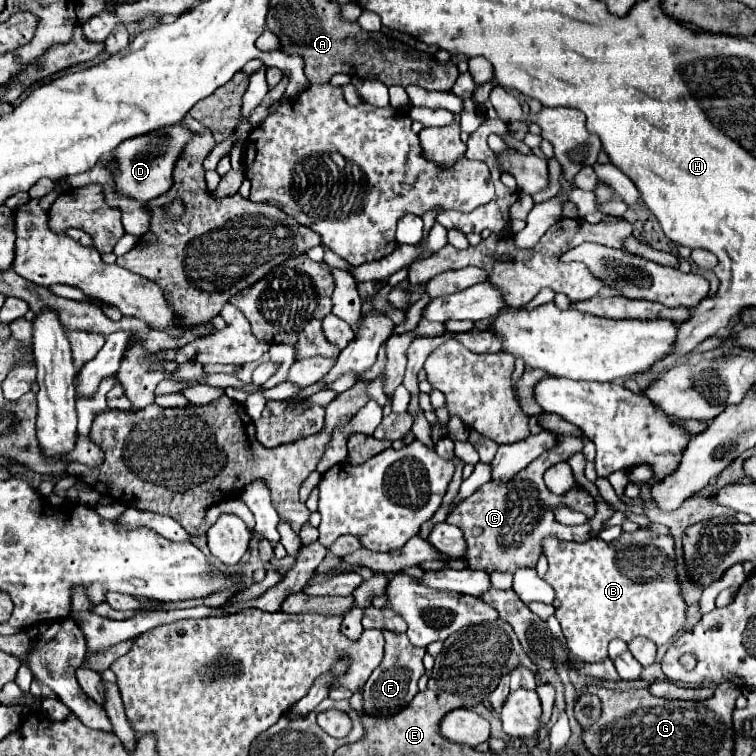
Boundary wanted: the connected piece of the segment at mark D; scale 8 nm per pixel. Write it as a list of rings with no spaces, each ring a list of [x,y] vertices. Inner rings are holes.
[[[169,126],[157,130],[155,134],[145,134],[143,138],[131,138],[131,142],[117,146],[111,156],[111,160],[119,166],[119,174],[113,174],[117,192],[147,202],[163,194],[163,190],[169,190],[171,170],[175,166],[175,158],[179,158],[179,150],[183,150],[183,142],[187,142],[187,130],[183,130],[183,126]]]

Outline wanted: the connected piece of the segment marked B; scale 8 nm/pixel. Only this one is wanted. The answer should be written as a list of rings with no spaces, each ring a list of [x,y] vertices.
[[[557,538],[543,540],[543,552],[549,558],[549,570],[543,580],[555,590],[561,606],[555,610],[567,638],[569,650],[583,662],[599,662],[607,654],[607,644],[613,638],[629,642],[635,636],[645,636],[657,646],[667,644],[685,626],[685,602],[679,596],[679,582],[675,578],[675,550],[673,540],[667,538],[667,554],[651,544],[607,544],[601,538],[585,542],[559,542]]]

